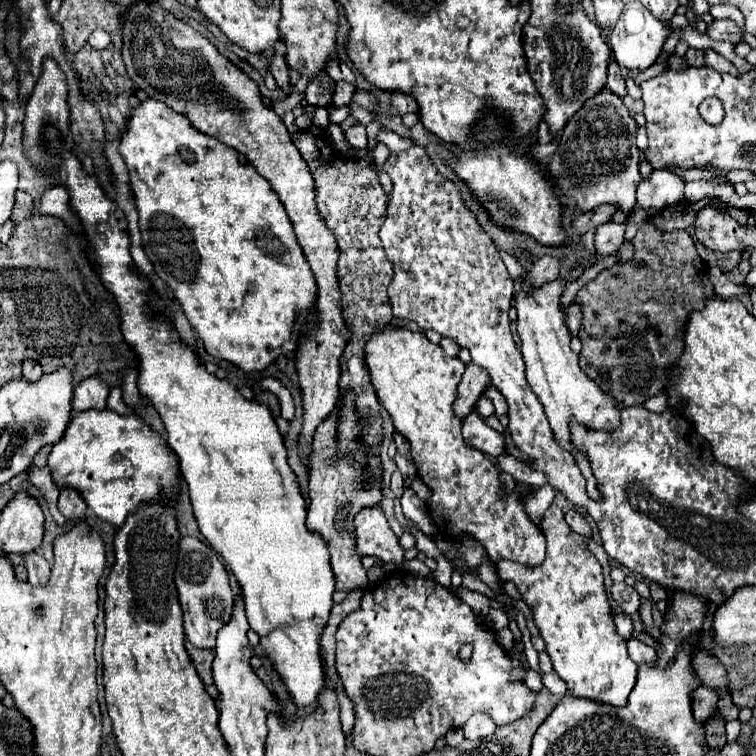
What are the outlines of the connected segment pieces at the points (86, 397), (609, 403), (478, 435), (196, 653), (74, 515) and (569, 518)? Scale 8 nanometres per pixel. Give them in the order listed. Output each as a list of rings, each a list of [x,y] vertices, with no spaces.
[[[91,376],[89,380],[83,380],[75,388],[75,398],[73,398],[73,408],[75,412],[85,412],[85,410],[103,410],[107,404],[109,396],[109,384],[101,380],[99,376]]]
[[[553,280],[545,284],[545,288],[537,288],[537,292],[533,292],[531,296],[521,296],[521,292],[517,290],[515,294],[515,308],[519,314],[517,332],[521,338],[521,354],[527,366],[527,380],[545,408],[551,430],[555,432],[555,440],[561,446],[569,448],[573,456],[577,456],[577,464],[587,480],[589,496],[593,496],[593,500],[601,500],[601,494],[597,492],[597,480],[593,480],[589,462],[585,460],[585,456],[581,456],[581,452],[577,452],[577,448],[571,446],[569,418],[575,418],[577,422],[591,426],[595,430],[613,430],[619,426],[621,410],[617,410],[615,400],[611,396],[605,396],[605,392],[601,392],[597,384],[593,384],[585,376],[585,372],[579,368],[579,354],[575,354],[569,348],[571,334],[565,326],[563,320],[565,312],[561,310],[559,304],[563,288],[565,288],[563,280]]]
[[[475,410],[463,420],[463,438],[469,446],[481,450],[487,456],[499,458],[505,454],[505,436],[487,426]]]
[[[185,642],[185,648],[187,648],[187,652],[189,652],[189,656],[191,656],[191,662],[193,662],[195,670],[199,672],[201,680],[203,680],[205,684],[213,684],[213,678],[211,678],[211,676],[213,676],[213,670],[211,670],[213,650],[195,648],[195,646],[191,646],[189,642]]]
[[[61,488],[59,494],[59,512],[67,518],[67,520],[77,520],[83,518],[87,510],[87,504],[81,496],[77,496],[75,488]]]
[[[569,510],[569,512],[565,514],[565,522],[569,524],[569,528],[571,528],[573,532],[577,532],[577,534],[581,534],[581,536],[585,536],[585,538],[591,536],[591,528],[589,528],[587,520],[585,520],[579,512]]]

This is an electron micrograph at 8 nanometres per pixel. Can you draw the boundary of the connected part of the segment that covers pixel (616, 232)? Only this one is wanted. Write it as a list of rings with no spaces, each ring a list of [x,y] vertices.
[[[605,222],[597,228],[595,234],[595,250],[599,256],[615,254],[619,246],[625,240],[625,224],[615,224],[615,222]]]

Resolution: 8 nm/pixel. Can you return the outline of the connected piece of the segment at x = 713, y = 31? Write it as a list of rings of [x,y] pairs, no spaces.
[[[713,20],[713,24],[707,26],[707,36],[713,40],[727,40],[731,44],[741,42],[739,28],[733,20]]]

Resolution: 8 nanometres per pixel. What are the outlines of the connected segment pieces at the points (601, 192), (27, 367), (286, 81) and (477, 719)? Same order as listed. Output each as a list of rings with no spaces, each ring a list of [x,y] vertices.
[[[605,90],[589,100],[589,104],[567,122],[563,134],[557,138],[559,148],[549,162],[549,174],[555,180],[557,192],[573,198],[579,210],[593,210],[613,202],[623,212],[631,212],[637,204],[635,190],[641,182],[635,130],[637,124],[619,96]]]
[[[25,360],[23,362],[23,376],[27,380],[35,382],[35,380],[41,378],[41,374],[43,374],[43,370],[41,370],[41,364],[39,362],[35,362],[35,360]]]
[[[267,52],[273,60],[271,60],[271,66],[269,66],[269,72],[273,74],[273,78],[275,78],[275,82],[277,82],[277,86],[285,92],[285,94],[289,94],[289,90],[291,90],[291,78],[289,78],[289,68],[287,68],[287,64],[285,64],[285,58],[279,54],[279,52]]]
[[[473,714],[465,722],[463,730],[465,730],[465,738],[467,740],[483,740],[485,736],[491,736],[497,730],[497,726],[491,720],[491,716],[487,716],[487,714]]]

